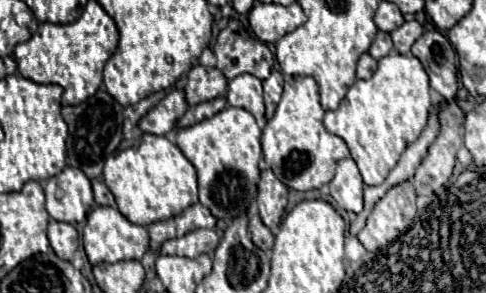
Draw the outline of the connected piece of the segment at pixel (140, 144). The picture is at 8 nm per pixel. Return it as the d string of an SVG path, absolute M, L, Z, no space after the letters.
M141 133L123 143L117 153L105 161L103 177L111 189L119 211L137 225L151 225L181 213L197 203L197 171L181 149L167 137Z

